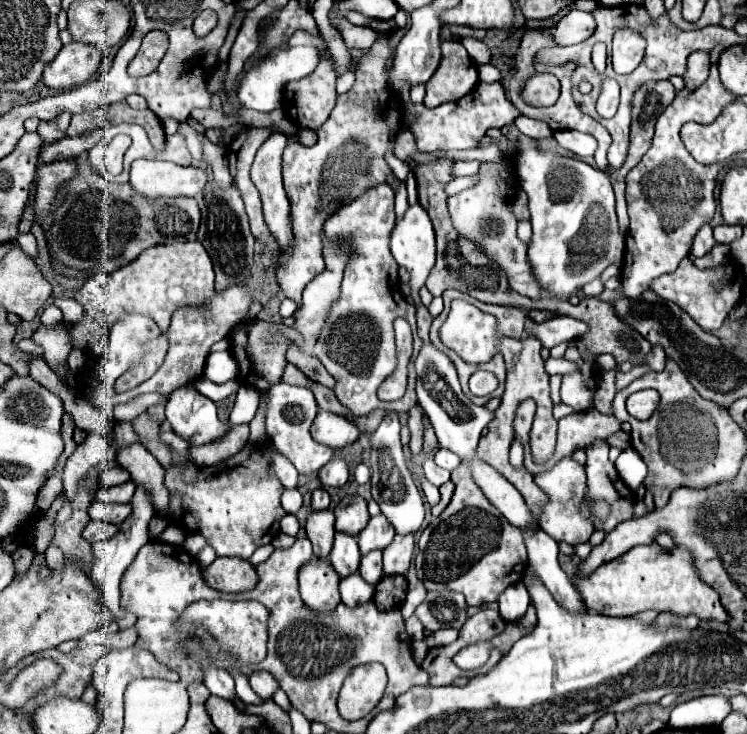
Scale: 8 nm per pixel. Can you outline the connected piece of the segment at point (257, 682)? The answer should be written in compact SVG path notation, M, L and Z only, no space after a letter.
M269 672L251 674L251 676L249 676L249 682L251 682L251 688L255 690L255 694L257 694L261 700L269 700L269 698L279 690L277 680L275 680L273 674L269 674Z

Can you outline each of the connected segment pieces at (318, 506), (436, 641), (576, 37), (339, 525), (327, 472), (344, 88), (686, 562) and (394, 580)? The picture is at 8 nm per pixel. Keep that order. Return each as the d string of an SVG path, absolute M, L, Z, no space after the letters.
M317 488L313 492L313 500L311 500L311 510L325 510L329 508L329 502L331 502L331 496L327 490L323 488Z
M447 628L447 630L437 630L437 632L429 634L429 636L425 636L423 642L425 642L429 648L435 648L435 646L447 646L447 644L455 642L457 636L459 636L459 632L457 632L455 628Z
M571 10L553 28L553 40L557 46L573 46L585 40L595 30L593 14Z
M351 496L347 506L337 506L335 510L335 530L349 536L357 536L369 522L367 502L361 496Z
M333 458L329 464L325 464L325 468L321 468L319 472L319 480L321 484L327 488L341 488L349 478L349 466L345 460L341 458Z
M347 71L341 77L337 79L336 82L336 92L341 94L341 92L348 92L355 82L355 74L352 71Z
M657 542L635 546L619 558L599 566L591 576L577 578L575 586L589 610L603 616L631 616L643 610L673 612L677 616L695 614L699 620L727 622L727 612L719 602L717 592L705 584L693 564L687 548L663 552Z
M383 576L381 582L375 586L373 602L381 610L401 608L407 594L407 580L403 576Z

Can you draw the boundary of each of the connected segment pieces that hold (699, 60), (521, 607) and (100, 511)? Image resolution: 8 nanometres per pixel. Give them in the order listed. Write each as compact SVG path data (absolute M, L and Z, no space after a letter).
M695 52L689 56L689 68L685 72L685 86L697 88L701 86L709 76L709 54L707 52Z
M521 582L505 588L505 592L497 598L497 604L499 604L499 614L507 622L517 622L525 614L527 606L529 606L527 588Z
M93 502L89 506L89 518L91 520L101 520L101 522L109 522L109 524L121 524L127 516L131 514L131 504L101 504L101 502Z

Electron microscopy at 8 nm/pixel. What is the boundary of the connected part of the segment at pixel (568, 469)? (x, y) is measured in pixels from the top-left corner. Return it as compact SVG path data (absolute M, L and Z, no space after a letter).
M567 456L561 462L557 462L553 466L553 470L535 476L535 484L543 492L547 492L547 502L539 514L539 528L545 530L557 542L561 542L561 540L565 540L567 544L587 542L589 536L593 534L593 524L591 524L591 520L585 520L579 514L579 504L585 496L585 468L581 464L577 464L571 456Z

